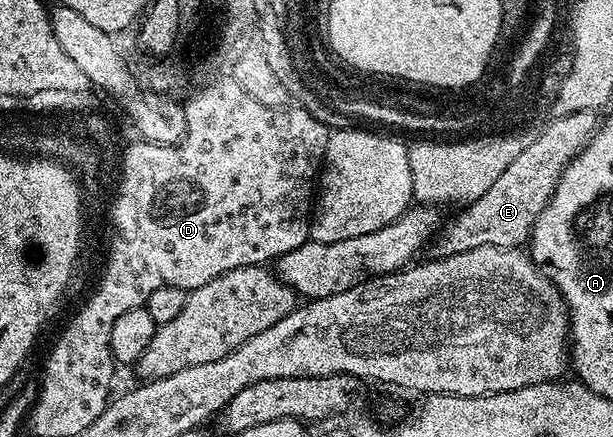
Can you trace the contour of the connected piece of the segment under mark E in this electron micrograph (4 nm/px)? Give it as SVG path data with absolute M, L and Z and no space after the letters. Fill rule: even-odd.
M581 110L555 117L555 122L548 123L531 142L527 141L523 145L520 156L516 156L516 160L512 160L512 164L508 164L508 168L500 172L496 184L492 184L492 188L484 192L484 196L480 196L474 202L465 203L459 209L462 211L447 226L445 223L435 233L428 246L429 253L432 252L431 255L434 258L447 258L456 256L460 252L468 252L472 248L484 248L485 246L508 248L509 250L525 247L530 241L530 234L534 230L540 212L544 212L544 208L550 202L550 197L554 194L556 184L562 178L564 168L586 147L586 143L594 135L596 129L596 118L594 122L594 117L596 114L592 110Z

